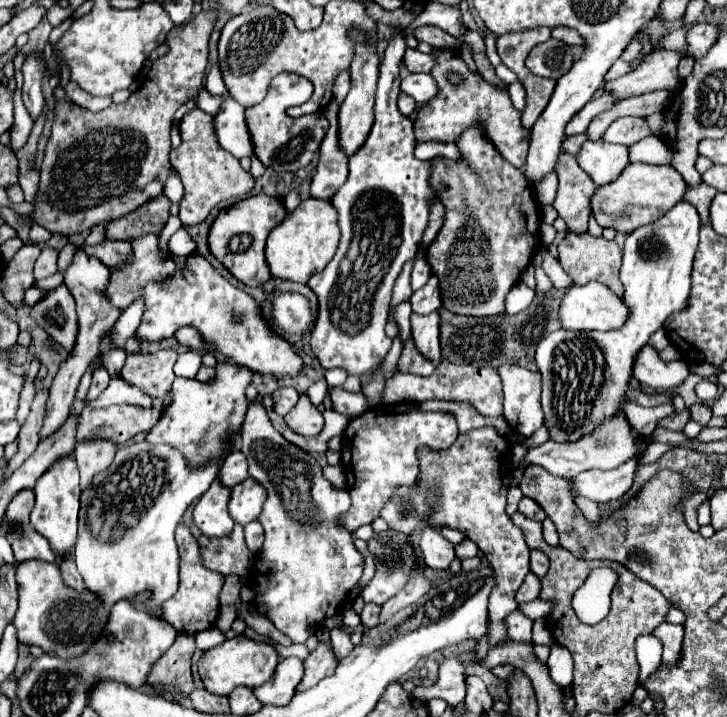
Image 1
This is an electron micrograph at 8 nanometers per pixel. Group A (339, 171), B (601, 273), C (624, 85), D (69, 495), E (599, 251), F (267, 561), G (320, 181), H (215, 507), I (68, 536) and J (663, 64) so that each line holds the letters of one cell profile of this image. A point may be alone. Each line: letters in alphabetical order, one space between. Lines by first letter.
A G
B E
C J
D I
F
H

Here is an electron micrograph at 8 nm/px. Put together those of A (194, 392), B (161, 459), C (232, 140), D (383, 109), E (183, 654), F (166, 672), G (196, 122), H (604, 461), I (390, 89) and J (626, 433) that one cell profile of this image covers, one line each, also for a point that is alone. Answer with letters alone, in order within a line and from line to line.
A
B
C
D I
E F
G
H J

